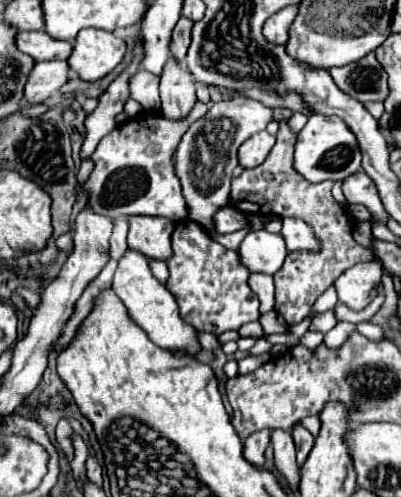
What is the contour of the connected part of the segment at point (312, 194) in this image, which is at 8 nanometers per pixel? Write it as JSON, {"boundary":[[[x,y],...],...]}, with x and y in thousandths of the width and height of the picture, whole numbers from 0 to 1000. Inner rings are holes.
{"boundary":[[[718,241],[693,245],[693,270],[688,270],[688,294],[678,298],[673,314],[638,338],[608,342],[594,358],[579,362],[574,378],[574,419],[589,419],[608,431],[693,431],[696,437],[753,439],[768,455],[778,455],[788,479],[798,483],[803,497],[796,507],[781,509],[753,503],[718,507],[713,527],[693,551],[683,551],[683,571],[688,571],[688,616],[683,624],[718,648],[718,652],[743,652],[753,648],[778,612],[788,608],[793,596],[813,588],[813,579],[873,535],[908,523],[933,523],[933,511],[923,499],[898,495],[878,479],[878,463],[888,455],[883,435],[833,402],[828,394],[828,370],[823,362],[778,370],[753,350],[733,342],[733,290],[738,290],[738,270],[723,262]]]}

